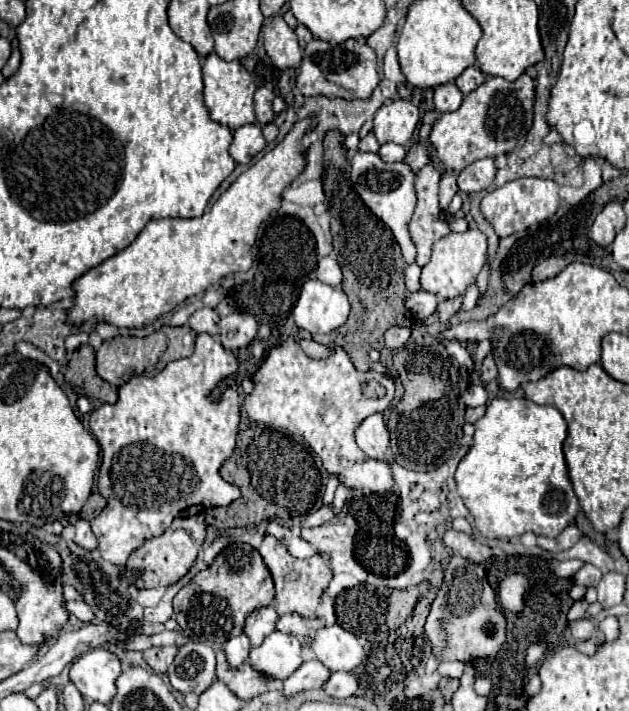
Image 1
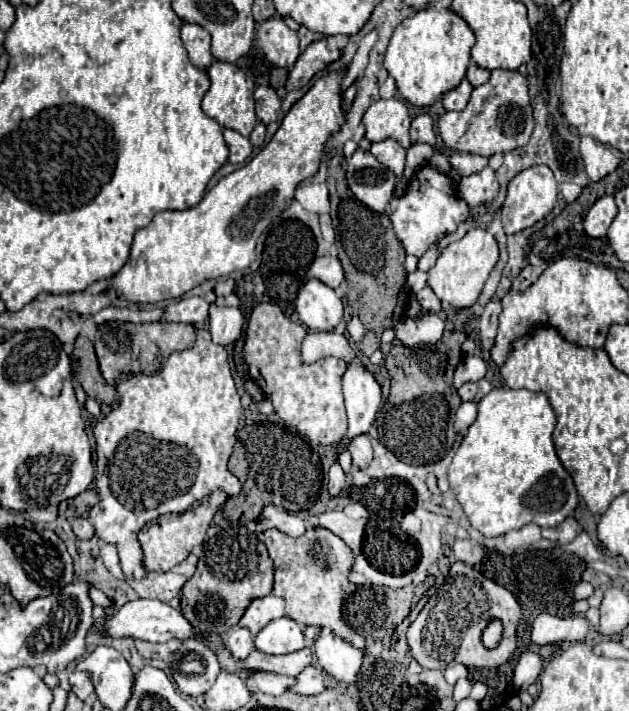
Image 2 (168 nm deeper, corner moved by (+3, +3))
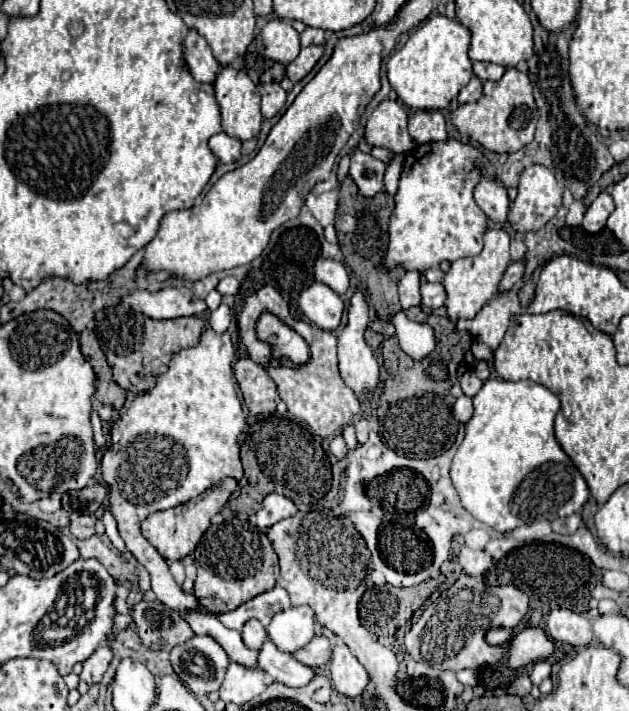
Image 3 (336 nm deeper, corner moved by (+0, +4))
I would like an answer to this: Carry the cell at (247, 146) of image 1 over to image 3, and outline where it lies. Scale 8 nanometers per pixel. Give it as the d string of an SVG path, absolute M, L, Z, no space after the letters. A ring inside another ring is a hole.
M216 133L214 137L210 137L208 147L214 153L214 157L220 163L236 163L240 159L240 141L226 135L226 133Z

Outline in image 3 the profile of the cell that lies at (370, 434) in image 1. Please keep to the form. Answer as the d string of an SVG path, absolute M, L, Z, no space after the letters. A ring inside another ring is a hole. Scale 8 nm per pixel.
M356 289L354 295L350 297L350 307L348 307L348 323L344 327L344 331L338 337L338 365L340 365L340 375L346 381L346 385L350 389L354 389L354 393L358 395L358 399L364 397L364 393L370 393L378 381L380 381L380 371L378 371L378 363L374 359L372 349L364 343L364 331L368 327L368 301L366 295Z

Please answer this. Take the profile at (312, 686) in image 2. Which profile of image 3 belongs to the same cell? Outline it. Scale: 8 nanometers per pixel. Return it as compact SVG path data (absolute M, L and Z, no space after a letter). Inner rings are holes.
M266 641L258 651L258 667L262 667L272 681L288 687L302 687L314 677L314 669L302 665L290 653L280 651L272 641Z

